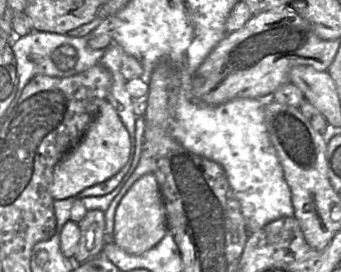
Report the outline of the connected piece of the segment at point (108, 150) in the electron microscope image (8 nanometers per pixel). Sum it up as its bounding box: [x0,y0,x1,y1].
[50,102,131,200]

